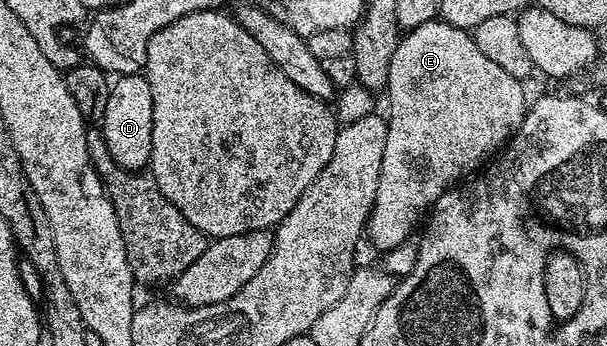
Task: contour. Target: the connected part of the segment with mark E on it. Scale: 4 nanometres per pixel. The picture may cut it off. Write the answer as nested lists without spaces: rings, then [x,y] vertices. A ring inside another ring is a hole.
[[[432,19],[421,23],[416,29],[406,30],[400,36],[397,43],[397,51],[393,51],[393,59],[389,59],[389,79],[385,96],[387,96],[387,113],[385,120],[387,123],[387,134],[385,135],[385,155],[381,159],[381,175],[377,179],[377,199],[373,203],[371,213],[367,217],[366,236],[371,236],[373,244],[379,251],[386,251],[397,247],[402,241],[408,240],[412,236],[411,232],[415,229],[415,224],[419,221],[419,216],[426,214],[435,204],[435,200],[443,194],[446,189],[452,188],[456,183],[462,182],[468,175],[482,170],[506,146],[507,142],[514,137],[521,127],[523,117],[529,108],[529,97],[523,94],[524,82],[509,75],[493,59],[489,59],[481,52],[481,47],[477,47],[474,36],[468,30],[453,27],[442,19]]]

